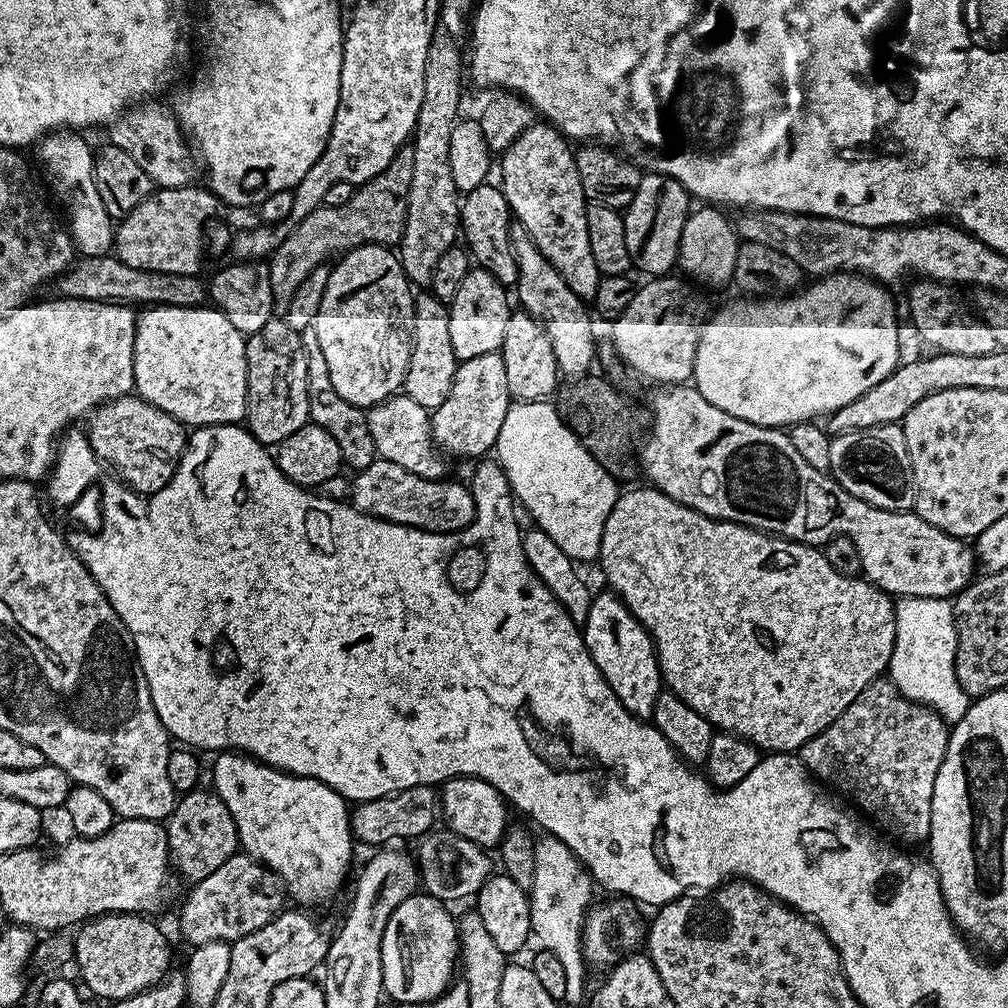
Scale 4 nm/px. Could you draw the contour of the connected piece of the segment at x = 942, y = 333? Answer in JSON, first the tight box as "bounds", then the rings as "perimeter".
{"bounds":[908,278,997,358],"perimeter":[[[925,278],[912,281],[913,284],[908,288],[908,316],[917,334],[932,347],[929,349],[946,354],[966,354],[966,358],[978,358],[982,354],[997,351],[994,330],[990,330],[990,326],[971,311],[968,313],[947,283]]]}

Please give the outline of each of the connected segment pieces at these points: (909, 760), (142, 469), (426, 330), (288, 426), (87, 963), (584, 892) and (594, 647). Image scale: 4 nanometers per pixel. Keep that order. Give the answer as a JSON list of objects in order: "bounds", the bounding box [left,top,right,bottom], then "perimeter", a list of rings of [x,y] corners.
[{"bounds":[798,678,949,844],"perimeter":[[[877,678],[826,726],[826,730],[803,744],[798,755],[821,785],[835,790],[841,797],[849,796],[873,825],[881,824],[889,837],[897,836],[908,844],[916,844],[919,840],[920,843],[927,841],[930,834],[934,778],[938,778],[949,735],[949,725],[934,709],[908,700],[892,685],[891,679]]]},{"bounds":[87,394,189,496],"perimeter":[[[135,394],[108,401],[87,424],[88,444],[94,455],[107,467],[109,464],[117,472],[113,473],[141,496],[152,496],[169,484],[188,445],[189,433],[185,425]]]},{"bounds":[402,291,457,410],"perimeter":[[[431,291],[415,297],[414,326],[412,327],[412,353],[410,366],[406,370],[406,378],[402,389],[403,395],[414,398],[418,406],[434,410],[446,402],[450,394],[450,386],[454,386],[457,359],[454,345],[450,342],[450,322],[448,321],[449,305],[432,295]]]},{"bounds":[246,318,308,446],"perimeter":[[[273,318],[262,330],[251,333],[246,340],[246,370],[248,371],[248,414],[246,427],[258,442],[265,446],[282,443],[294,430],[308,419],[308,391],[306,390],[306,350],[300,341],[300,333],[290,330],[282,318]]]},{"bounds":[74,912,172,1002],"perimeter":[[[110,912],[87,921],[79,929],[76,940],[74,936],[74,956],[76,952],[83,987],[104,1000],[115,1002],[145,992],[165,979],[170,972],[172,952],[163,930],[152,920],[155,919],[144,914]]]},{"bounds":[529,834,594,1005],"perimeter":[[[547,834],[541,835],[534,846],[534,882],[529,895],[530,922],[532,936],[540,943],[543,951],[555,954],[566,973],[566,998],[563,1003],[583,1005],[586,1000],[584,992],[584,919],[588,909],[593,907],[592,888],[594,881],[587,868],[558,838]]]},{"bounds":[582,590,662,721],"perimeter":[[[611,590],[603,591],[600,593],[597,591],[593,595],[589,614],[586,615],[586,620],[582,625],[584,645],[590,658],[594,660],[594,666],[598,666],[602,678],[606,678],[618,702],[622,702],[622,706],[626,706],[626,710],[630,710],[632,716],[647,721],[654,710],[654,702],[662,690],[660,663],[656,661],[656,647],[652,644],[651,634],[640,625],[638,618],[634,618],[634,614],[630,614],[630,610],[620,601],[620,597]]]}]

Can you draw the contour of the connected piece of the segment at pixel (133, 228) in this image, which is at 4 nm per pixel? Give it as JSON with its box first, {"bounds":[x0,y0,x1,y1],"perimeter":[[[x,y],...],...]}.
{"bounds":[114,186,222,276],"perimeter":[[[189,186],[187,188],[156,188],[152,195],[147,196],[138,206],[134,206],[134,210],[130,210],[130,214],[119,221],[114,228],[114,255],[122,262],[126,262],[126,266],[134,266],[138,270],[150,270],[151,272],[161,272],[162,274],[186,274],[187,276],[197,275],[201,270],[200,263],[204,260],[204,223],[215,214],[219,208],[222,208],[222,202],[207,187]]]}

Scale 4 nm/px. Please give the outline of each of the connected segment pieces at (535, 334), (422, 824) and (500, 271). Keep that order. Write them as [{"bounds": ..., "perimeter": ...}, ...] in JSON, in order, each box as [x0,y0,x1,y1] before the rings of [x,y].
[{"bounds":[499,310,561,401],"perimeter":[[[516,310],[509,315],[499,353],[502,362],[506,362],[506,386],[513,401],[548,400],[557,391],[561,374],[552,353],[552,343],[543,324],[530,313]]]},{"bounds":[350,784,440,846],"perimeter":[[[431,784],[410,786],[410,790],[395,792],[393,796],[357,803],[351,809],[350,815],[352,835],[359,843],[361,840],[364,844],[388,846],[392,844],[391,840],[415,841],[427,836],[437,827],[440,816],[440,793]]]},{"bounds":[460,182,518,285],"perimeter":[[[485,182],[474,186],[474,190],[463,193],[460,201],[460,232],[471,259],[479,267],[494,274],[500,284],[515,285],[518,266],[510,242],[510,213],[504,191],[499,186]]]}]

